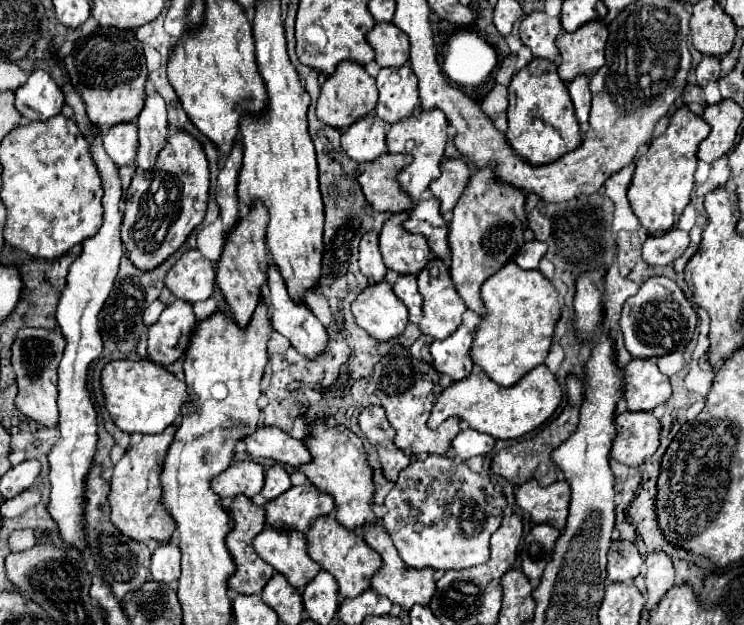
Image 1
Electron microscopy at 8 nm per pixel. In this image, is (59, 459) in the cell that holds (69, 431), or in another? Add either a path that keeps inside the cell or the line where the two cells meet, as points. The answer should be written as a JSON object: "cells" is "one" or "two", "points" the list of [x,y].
{"cells":"one","points":[[67,445]]}

